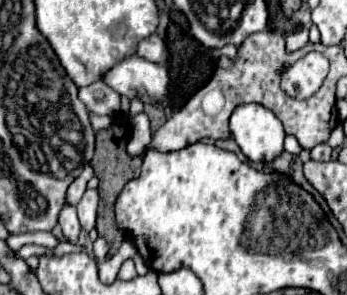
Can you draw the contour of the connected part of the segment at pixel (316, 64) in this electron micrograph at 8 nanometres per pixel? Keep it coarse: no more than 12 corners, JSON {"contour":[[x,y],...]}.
{"contour":[[319,52],[297,60],[283,90],[307,98],[319,90],[329,62]]}

